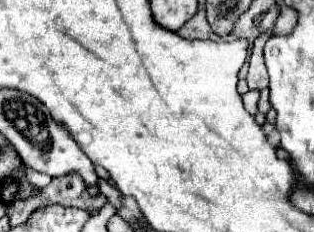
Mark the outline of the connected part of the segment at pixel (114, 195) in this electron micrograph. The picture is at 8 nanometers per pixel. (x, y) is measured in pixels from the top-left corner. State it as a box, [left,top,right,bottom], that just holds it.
[98,178,122,209]

